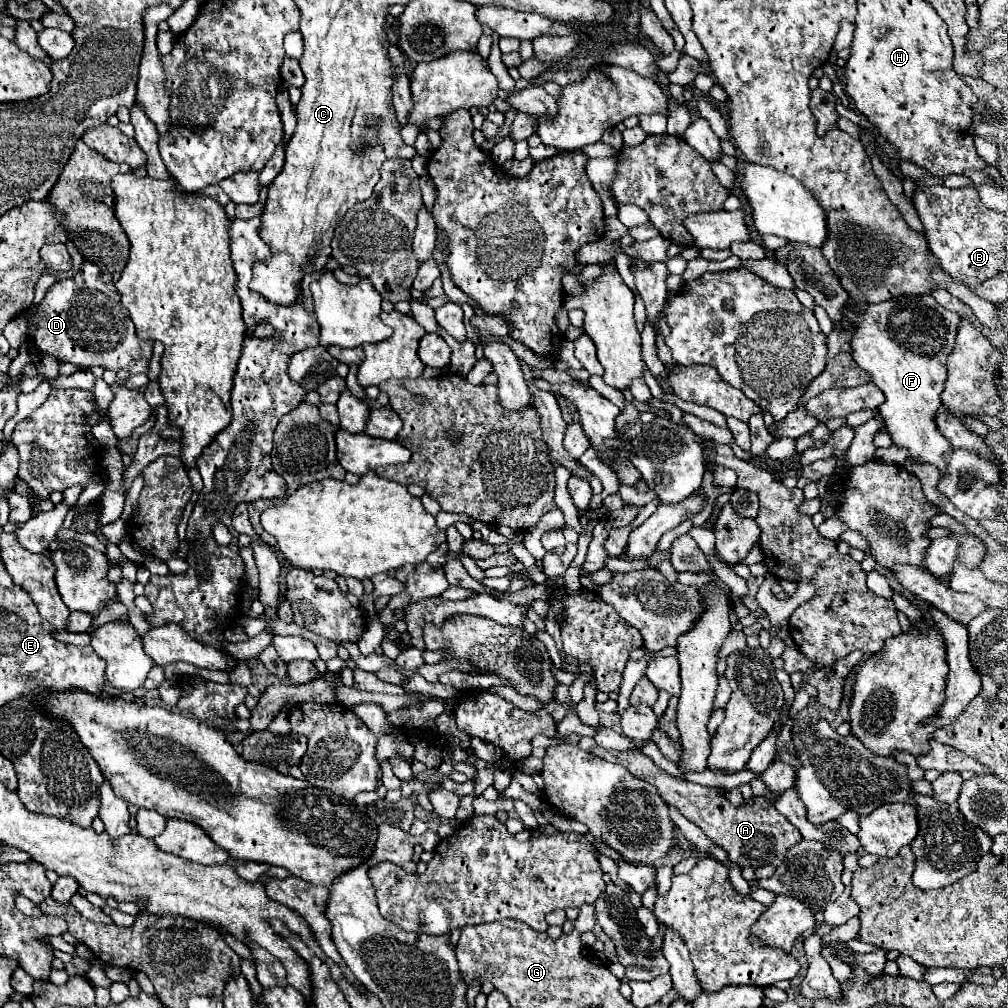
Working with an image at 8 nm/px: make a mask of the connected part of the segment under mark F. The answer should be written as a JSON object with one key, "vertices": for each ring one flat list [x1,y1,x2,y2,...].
{"vertices":[[932,295,898,297,876,305,854,301,848,303,864,311,862,315,846,313,846,319,856,323,856,333,852,339,854,359,872,375,874,383,886,395,886,401,878,409,884,417,892,443,906,449,914,463,938,467,944,477,948,469,944,453,952,451,952,445,940,433,934,419,942,407,940,395,948,377,946,355,952,351,960,315,946,311]]}

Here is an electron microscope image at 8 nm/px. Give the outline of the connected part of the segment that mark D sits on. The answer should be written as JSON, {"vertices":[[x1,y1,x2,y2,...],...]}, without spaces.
{"vertices":[[84,263,80,271,64,281,54,283,44,299,24,313,30,343,40,353,54,355,60,363,72,363,80,369,104,367,112,371,126,369,130,375,148,373,152,359,152,341,136,335,128,309,120,301,112,275,94,263]]}

